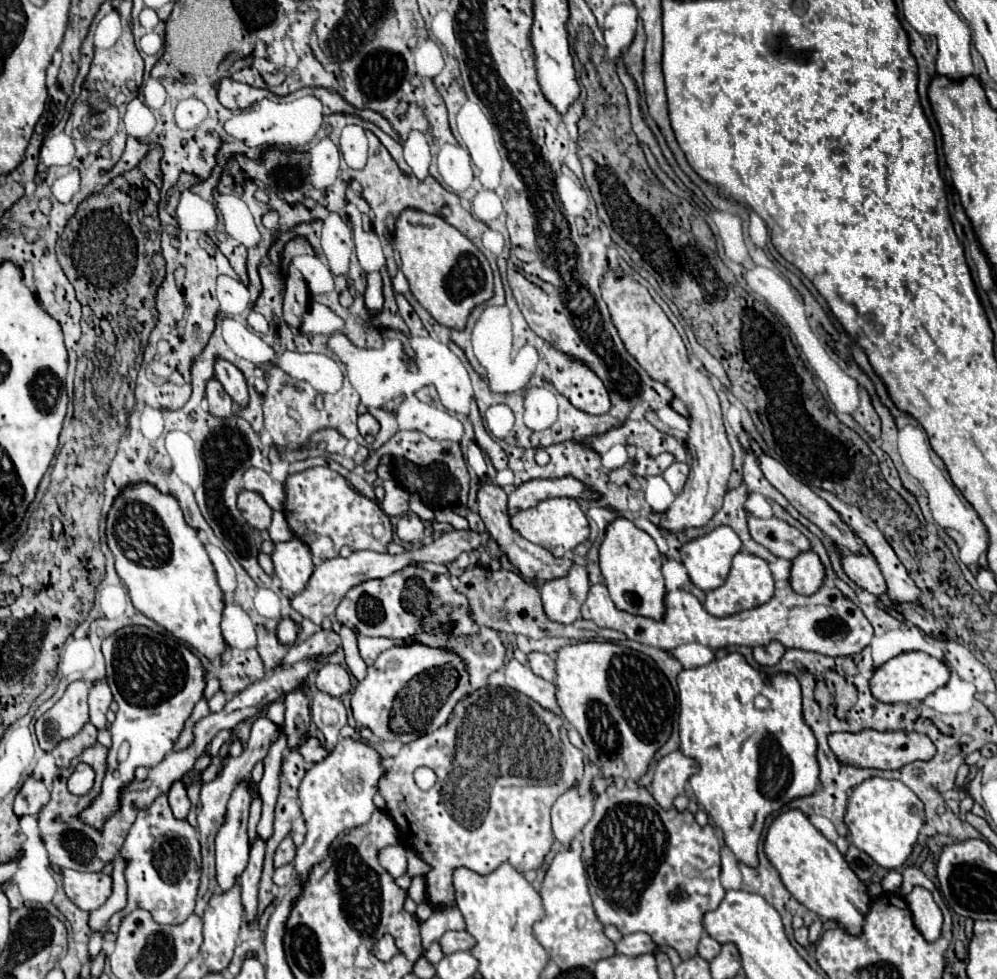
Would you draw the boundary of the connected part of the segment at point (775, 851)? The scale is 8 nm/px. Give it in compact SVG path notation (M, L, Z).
M790 809L774 819L764 841L764 851L794 899L822 919L836 921L850 935L860 935L864 911L868 911L868 903L872 903L866 893L866 883L856 877L836 845L814 829L802 811Z

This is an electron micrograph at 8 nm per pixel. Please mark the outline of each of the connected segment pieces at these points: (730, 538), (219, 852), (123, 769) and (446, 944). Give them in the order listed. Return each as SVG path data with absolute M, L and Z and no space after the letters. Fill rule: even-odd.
M722 525L704 537L686 543L680 549L682 565L686 567L692 583L702 591L712 591L724 585L732 557L740 551L742 541L738 535Z
M242 781L228 803L226 821L216 835L216 879L220 891L230 891L244 867L248 865L248 809L252 793L248 791L248 781Z
M136 625L122 627L102 643L102 653L106 659L108 685L118 703L118 711L112 723L112 745L108 749L108 771L102 781L102 791L80 813L80 819L98 831L102 831L106 819L120 809L120 791L134 781L134 771L138 767L150 769L158 765L166 753L172 751L204 691L204 667L200 659L172 635L160 635L148 627ZM124 741L130 743L130 753L126 761L118 763L116 753ZM116 767L120 769L120 777L112 775Z
M448 931L440 937L442 951L446 955L456 953L456 951L470 951L476 945L476 939L468 935L468 931Z

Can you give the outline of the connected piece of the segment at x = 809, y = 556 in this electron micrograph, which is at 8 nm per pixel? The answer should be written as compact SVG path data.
M806 551L792 561L790 585L800 595L814 595L826 579L824 565L814 551Z

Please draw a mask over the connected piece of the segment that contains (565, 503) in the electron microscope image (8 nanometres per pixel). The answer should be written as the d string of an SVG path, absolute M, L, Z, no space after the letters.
M556 497L556 499L546 499L542 503L538 503L536 507L518 511L512 519L510 519L512 527L528 541L546 547L548 551L552 551L556 557L564 557L566 553L574 551L576 545L584 543L590 535L590 527L588 527L588 519L582 513L580 505L576 499L568 499L568 497Z

